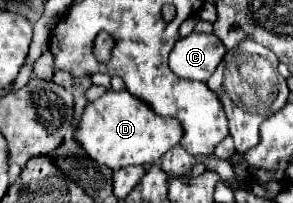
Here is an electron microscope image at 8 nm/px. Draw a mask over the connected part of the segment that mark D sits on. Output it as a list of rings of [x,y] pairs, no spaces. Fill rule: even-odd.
[[[107,90],[101,98],[87,102],[81,120],[73,130],[73,138],[97,164],[119,170],[125,166],[151,164],[161,158],[167,150],[181,142],[181,124],[173,118],[155,114],[127,90]]]

